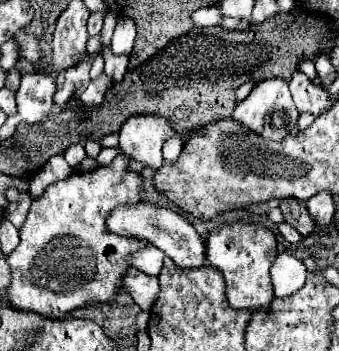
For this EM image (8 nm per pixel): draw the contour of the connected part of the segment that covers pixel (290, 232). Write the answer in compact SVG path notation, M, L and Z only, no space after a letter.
M278 223L278 233L280 233L290 245L296 245L296 243L302 239L302 235L300 235L292 225L288 225L288 223Z

